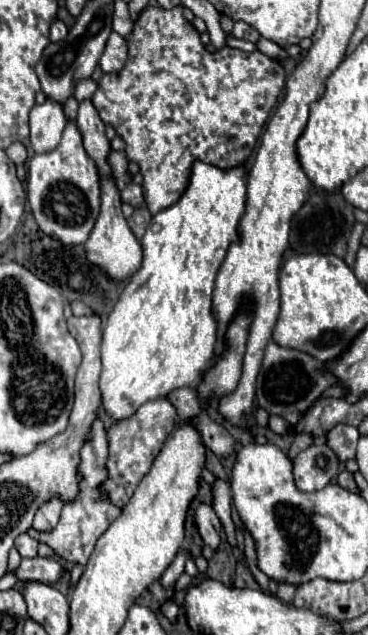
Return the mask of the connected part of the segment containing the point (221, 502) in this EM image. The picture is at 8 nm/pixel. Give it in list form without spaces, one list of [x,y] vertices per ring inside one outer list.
[[[216,479],[214,483],[214,511],[226,531],[226,535],[232,539],[234,533],[236,533],[236,527],[232,523],[232,517],[230,517],[230,503],[232,503],[232,495],[230,495],[230,487],[226,481],[222,479]]]

